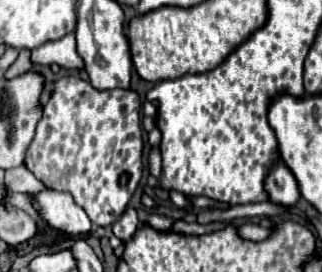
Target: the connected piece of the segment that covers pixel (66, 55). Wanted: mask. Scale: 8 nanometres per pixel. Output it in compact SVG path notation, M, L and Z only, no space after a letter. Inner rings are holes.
M72 32L56 42L46 42L38 50L32 50L30 60L32 64L58 64L68 70L84 70L84 62L76 50L76 40Z

